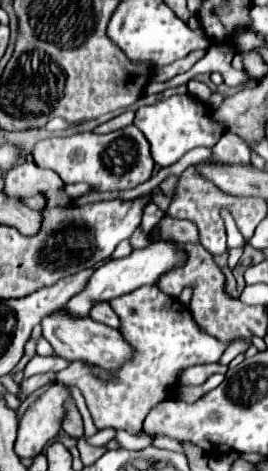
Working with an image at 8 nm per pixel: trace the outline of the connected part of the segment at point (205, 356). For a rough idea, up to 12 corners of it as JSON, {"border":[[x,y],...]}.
{"border":[[146,285],[110,301],[134,355],[104,381],[86,361],[18,383],[58,379],[98,429],[138,433],[180,373],[226,343]]}

